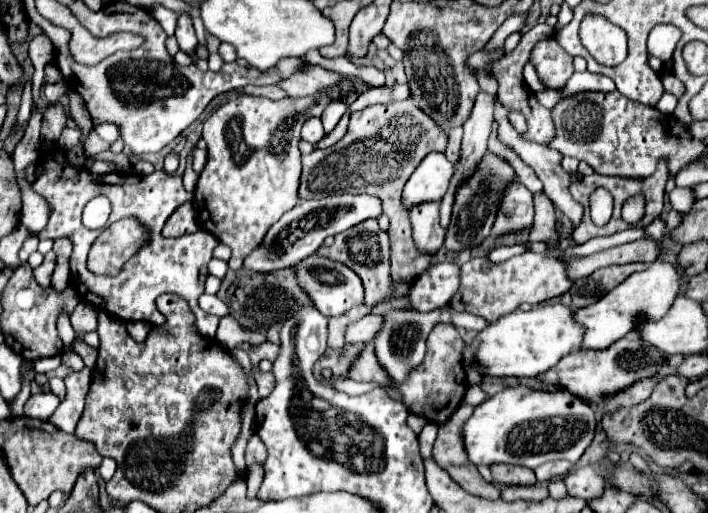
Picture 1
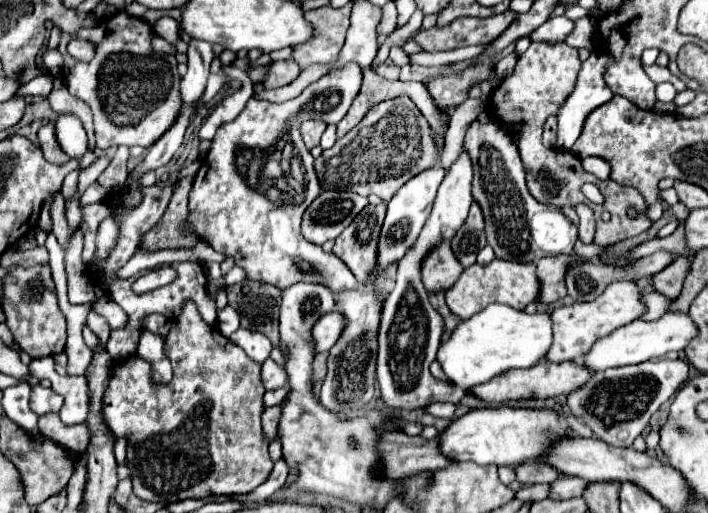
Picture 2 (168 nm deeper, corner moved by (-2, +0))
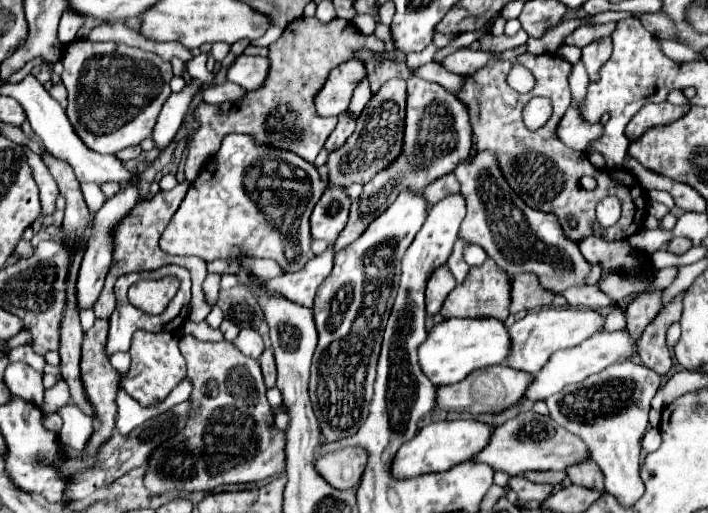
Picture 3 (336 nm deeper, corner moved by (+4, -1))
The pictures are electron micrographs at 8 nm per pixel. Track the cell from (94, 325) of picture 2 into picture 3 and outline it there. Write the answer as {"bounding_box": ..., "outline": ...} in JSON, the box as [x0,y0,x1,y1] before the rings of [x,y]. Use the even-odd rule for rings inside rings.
{"bounding_box":[81,319,119,453],"outline":[[[97,319],[95,325],[85,333],[83,337],[83,357],[81,357],[81,379],[87,391],[89,401],[95,407],[95,431],[91,435],[91,441],[87,445],[87,451],[95,453],[99,445],[111,437],[111,431],[115,427],[115,417],[117,417],[117,387],[119,387],[119,371],[109,363],[109,357],[105,353],[105,343],[107,343],[107,331],[109,331],[109,321],[107,319]]]}

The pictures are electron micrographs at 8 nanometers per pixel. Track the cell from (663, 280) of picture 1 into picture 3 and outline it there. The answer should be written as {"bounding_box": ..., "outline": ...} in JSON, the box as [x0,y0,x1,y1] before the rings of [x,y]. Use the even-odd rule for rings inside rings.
{"bounding_box":[505,307,605,375],"outline":[[[569,307],[569,309],[531,311],[523,319],[519,319],[517,323],[513,323],[509,327],[511,355],[507,355],[505,365],[509,365],[517,371],[525,371],[525,373],[535,375],[535,371],[539,371],[547,363],[547,359],[551,357],[553,351],[579,345],[581,341],[591,337],[595,331],[603,329],[603,323],[605,323],[605,319],[593,309]]]}

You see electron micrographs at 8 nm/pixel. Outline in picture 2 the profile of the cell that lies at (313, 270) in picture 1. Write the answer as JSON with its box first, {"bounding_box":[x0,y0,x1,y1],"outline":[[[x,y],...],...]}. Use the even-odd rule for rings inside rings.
{"bounding_box":[187,64,361,294],"outline":[[[349,64],[343,70],[329,72],[321,80],[309,84],[297,98],[283,104],[273,104],[251,96],[243,112],[235,120],[219,126],[211,142],[211,150],[195,176],[193,190],[189,196],[187,220],[193,224],[193,230],[201,240],[211,244],[217,252],[233,256],[235,264],[245,270],[249,280],[267,282],[279,288],[289,288],[297,282],[313,282],[329,286],[333,294],[339,294],[341,290],[359,288],[351,270],[335,254],[323,252],[321,246],[309,244],[299,234],[299,224],[305,208],[321,194],[321,186],[313,170],[313,156],[309,154],[301,138],[299,130],[301,122],[305,120],[321,120],[325,124],[341,122],[353,98],[359,94],[359,86],[361,86],[361,68],[357,64]]]}

